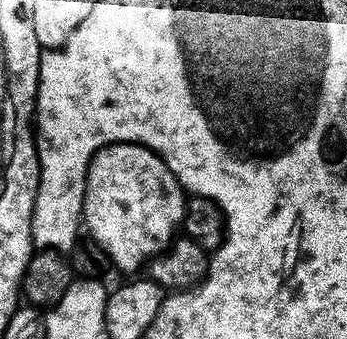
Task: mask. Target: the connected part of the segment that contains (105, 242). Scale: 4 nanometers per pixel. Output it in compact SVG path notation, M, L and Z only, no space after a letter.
M110 143L95 152L87 170L82 222L92 235L98 250L111 254L111 259L123 271L135 271L148 257L156 256L172 242L176 229L182 224L187 199L183 186L165 165L165 161L142 143Z

